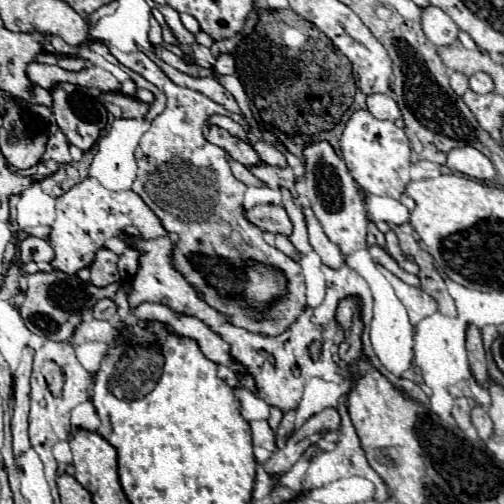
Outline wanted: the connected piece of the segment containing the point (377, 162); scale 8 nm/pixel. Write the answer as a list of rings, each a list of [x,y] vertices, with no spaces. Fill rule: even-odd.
[[[366,108],[356,110],[340,138],[342,158],[356,184],[374,196],[400,198],[410,182],[410,146],[406,134],[390,120],[376,120]]]

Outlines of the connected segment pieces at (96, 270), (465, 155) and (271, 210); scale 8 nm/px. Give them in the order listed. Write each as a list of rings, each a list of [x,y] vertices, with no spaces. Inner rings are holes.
[[[98,250],[96,252],[96,258],[94,262],[90,264],[90,280],[92,284],[96,286],[108,286],[112,282],[118,280],[118,268],[116,268],[116,262],[118,262],[118,256],[110,250]],[[116,276],[116,278],[112,278]]]
[[[462,146],[462,148],[450,150],[446,166],[450,170],[462,172],[462,174],[482,180],[482,182],[492,182],[496,178],[496,170],[494,170],[492,162],[480,150],[472,148],[472,146]]]
[[[258,204],[246,212],[246,218],[264,232],[284,234],[284,236],[292,234],[292,222],[282,206]]]

